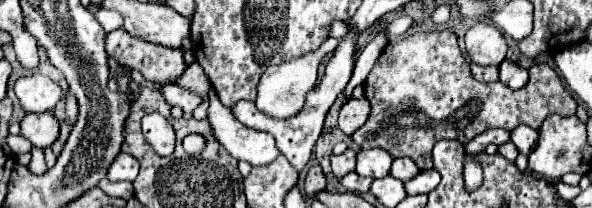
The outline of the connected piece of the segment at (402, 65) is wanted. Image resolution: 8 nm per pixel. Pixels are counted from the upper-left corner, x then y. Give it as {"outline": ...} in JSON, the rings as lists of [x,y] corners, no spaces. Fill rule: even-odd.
{"outline":[[[432,31],[432,33],[412,33],[404,39],[390,41],[386,49],[382,51],[380,59],[376,61],[374,69],[370,71],[368,79],[364,81],[364,93],[366,99],[372,105],[368,121],[354,131],[352,141],[358,143],[362,149],[386,149],[394,159],[396,157],[410,157],[422,171],[432,167],[432,147],[440,139],[456,139],[462,144],[472,141],[476,135],[484,133],[492,127],[504,127],[506,131],[516,129],[518,125],[530,125],[534,129],[540,129],[542,121],[548,115],[562,115],[570,117],[576,115],[576,101],[572,95],[564,89],[560,77],[548,63],[538,63],[530,69],[530,81],[518,89],[512,91],[500,81],[496,83],[480,83],[472,77],[470,65],[462,57],[458,49],[456,35],[452,31]]]}

